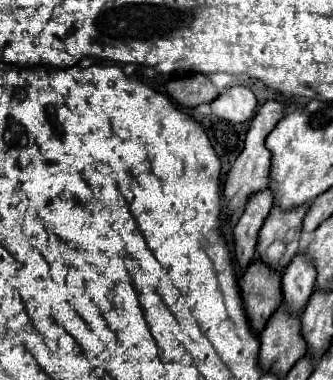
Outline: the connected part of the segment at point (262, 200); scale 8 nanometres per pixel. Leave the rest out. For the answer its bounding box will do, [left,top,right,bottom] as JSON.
[234,188,272,266]

